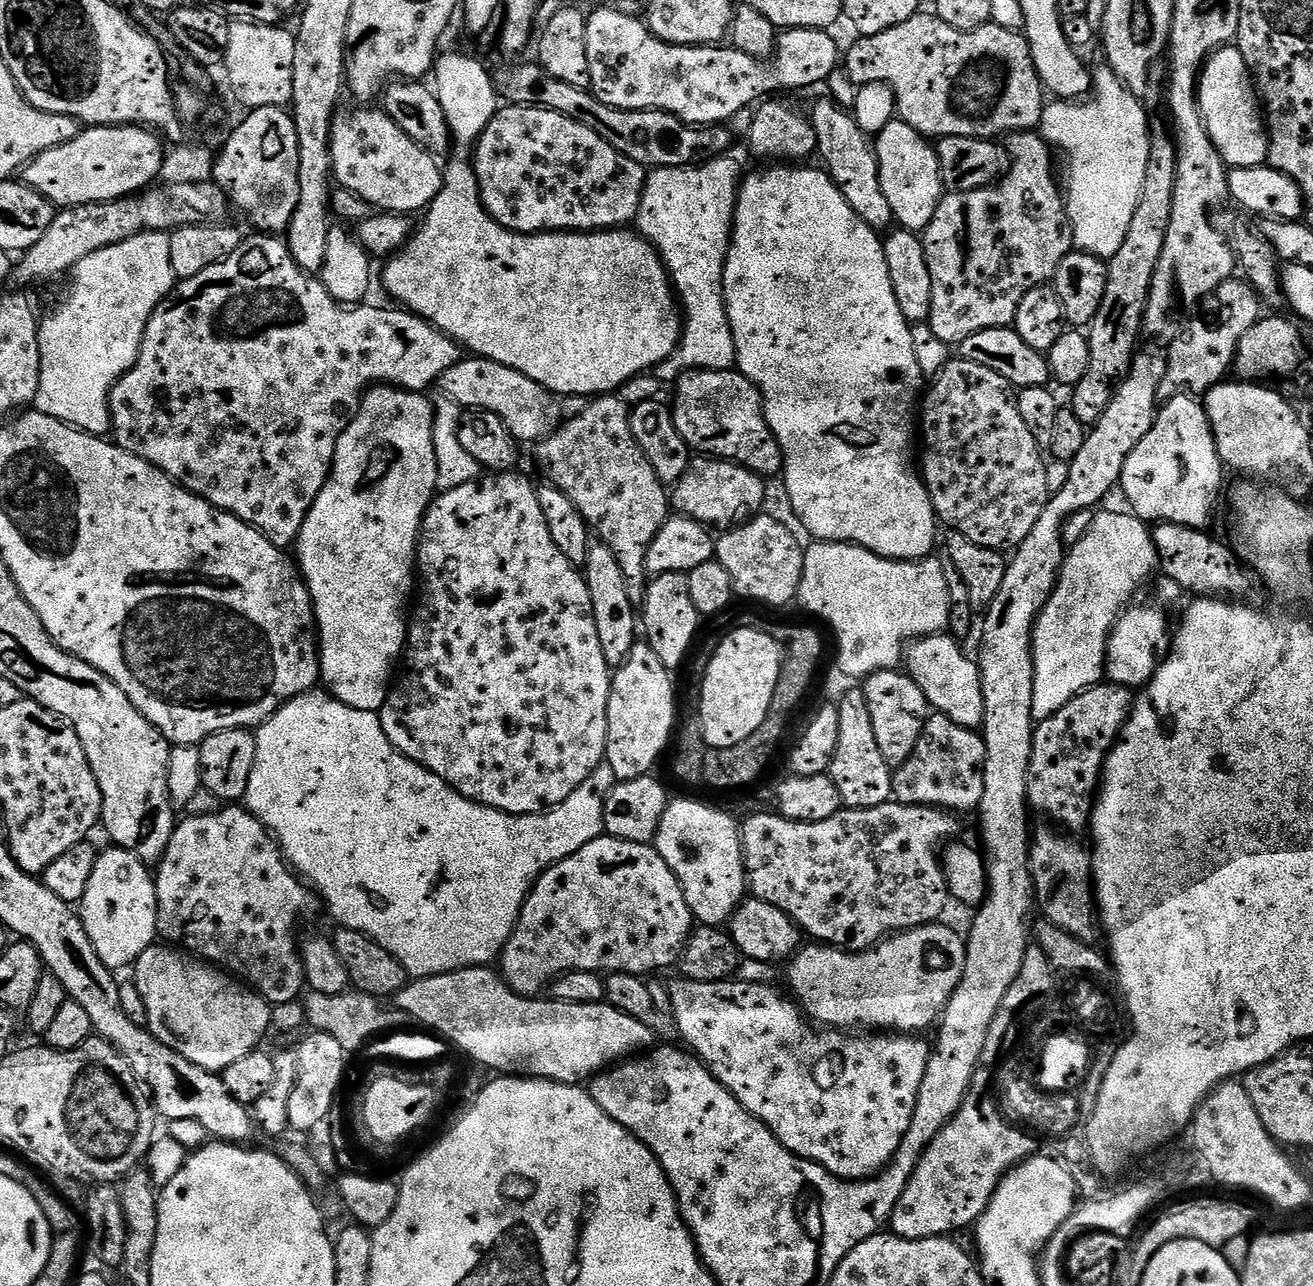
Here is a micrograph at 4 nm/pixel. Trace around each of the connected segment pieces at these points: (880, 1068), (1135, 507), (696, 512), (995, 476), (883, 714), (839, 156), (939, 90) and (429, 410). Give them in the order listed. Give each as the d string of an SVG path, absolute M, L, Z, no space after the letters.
M683 978L677 980L677 984L673 983L670 988L672 1016L674 1021L676 1020L676 1028L680 1031L681 1038L685 1040L683 1043L699 1057L705 1068L712 1071L714 1078L718 1078L732 1091L734 1098L738 1098L738 1102L742 1102L742 1106L746 1106L746 1110L754 1114L754 1118L761 1120L776 1135L778 1142L782 1142L786 1150L822 1166L831 1176L838 1176L841 1180L866 1180L884 1171L891 1164L892 1159L896 1157L896 1152L902 1146L902 1138L906 1138L910 1130L910 1118L914 1118L914 1106L918 1106L922 1080L926 1078L928 1063L932 1058L929 1041L920 1040L924 1038L916 1034L847 1034L834 1030L821 1030L815 1023L809 1021L799 1004L787 995L784 997L772 984L746 984L739 978L722 982L694 982Z
M1181 394L1167 401L1157 411L1156 420L1152 423L1146 438L1142 438L1142 442L1134 446L1130 458L1126 458L1126 466L1122 468L1122 478L1118 488L1121 493L1124 491L1129 504L1127 507L1132 515L1149 525L1177 524L1207 529L1216 507L1220 504L1220 495L1224 492L1224 475L1226 469L1224 463L1220 461L1203 403L1195 395Z
M696 458L688 465L686 474L674 486L670 500L677 513L694 518L709 529L727 530L747 524L761 515L764 499L768 496L765 477L730 460Z
M963 358L949 359L948 364L934 377L931 384L932 389L929 392L927 389L922 400L922 436L924 432L924 468L922 464L922 475L936 511L936 519L941 525L949 524L947 527L951 531L966 534L966 538L970 538L970 542L978 542L978 546L986 546L995 552L1011 553L1018 546L1022 546L1022 542L1026 542L1030 530L1034 530L1038 518L1042 518L1042 510L1046 510L1049 498L1046 456L1044 460L1043 454L1040 453L1043 452L1042 446L1034 438L1034 434L1030 434L1030 429L1026 427L1026 421L1023 420L1022 413L1018 411L1017 389L1013 388L1010 382L1006 382L1006 378L1002 378L1002 374L990 370L987 366L982 366L979 362L970 362Z
M885 668L883 672L867 677L862 687L870 706L878 750L882 750L882 758L886 758L889 768L901 768L906 758L914 754L914 746L918 746L924 723L928 721L930 705L926 694L922 694L918 682L914 682L907 671L895 668Z
M824 98L810 108L810 119L814 134L818 134L816 151L819 159L824 159L823 167L832 181L840 187L840 193L850 202L850 210L858 214L877 230L888 230L893 227L890 202L882 191L880 163L876 157L873 141L864 133L865 125L857 120L849 109L841 108L830 98Z
M917 14L906 22L898 22L898 26L890 26L890 30L882 30L882 34L870 34L856 38L849 48L846 48L846 55L843 57L843 67L850 74L850 78L858 85L866 84L888 84L896 92L895 111L900 112L899 119L905 124L909 124L914 131L919 132L925 138L943 138L946 136L965 136L975 140L992 140L1000 136L1003 132L1007 134L1024 134L1029 130L1035 129L1039 125L1041 115L1046 107L1045 93L1042 91L1040 76L1036 72L1036 67L1032 61L1032 55L1028 49L1028 42L1019 31L1011 32L1008 28L1003 28L997 22L983 24L978 30L963 32L954 30L954 26L946 26L935 14Z
M373 386L364 393L358 407L355 409L354 415L348 425L346 431L344 431L338 438L336 443L336 453L332 459L332 467L328 473L328 481L325 482L324 488L318 494L318 498L314 502L314 506L308 512L306 522L302 526L299 537L294 545L295 555L298 557L298 567L304 577L304 582L308 586L308 593L312 595L312 606L316 610L316 631L318 633L318 647L320 650L320 680L322 681L323 687L327 689L329 693L335 699L342 701L346 706L350 706L354 710L362 710L363 712L375 712L379 713L381 706L386 702L388 693L390 691L390 681L393 679L392 676L392 663L399 661L401 657L405 655L406 645L408 643L408 625L410 623L410 604L408 608L408 599L413 599L414 596L414 585L417 583L417 562L416 562L416 549L418 547L418 541L420 539L420 529L424 522L424 515L428 512L428 507L432 505L432 501L438 492L438 462L436 461L436 451L434 450L434 430L432 429L432 421L434 419L434 408L430 403L428 404L427 395L418 392L406 392L402 388L394 388L391 386Z

